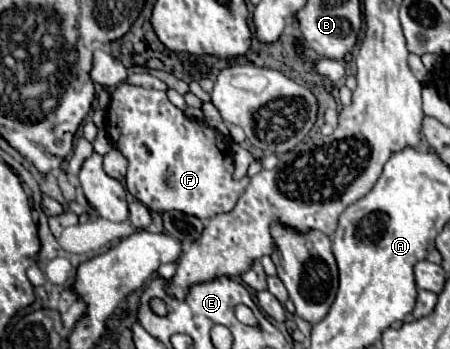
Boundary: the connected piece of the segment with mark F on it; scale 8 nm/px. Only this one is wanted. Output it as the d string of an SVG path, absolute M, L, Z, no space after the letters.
M120 84L106 110L106 132L114 146L126 156L126 188L150 212L184 212L200 220L210 220L234 208L244 192L234 182L234 158L226 144L218 144L212 128L204 128L184 116L168 102L164 92Z

